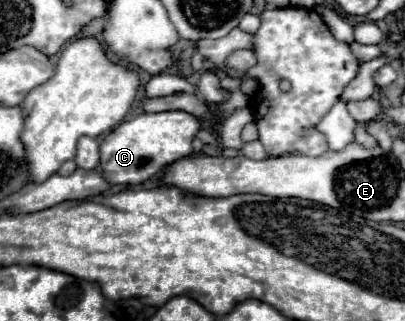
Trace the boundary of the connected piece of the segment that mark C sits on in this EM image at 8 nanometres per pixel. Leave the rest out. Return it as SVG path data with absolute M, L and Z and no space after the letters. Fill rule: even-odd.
M186 111L142 113L130 121L120 123L108 133L100 145L102 175L112 185L140 185L158 175L166 165L192 153L192 139L202 129L202 123ZM124 181L124 183L116 183Z

